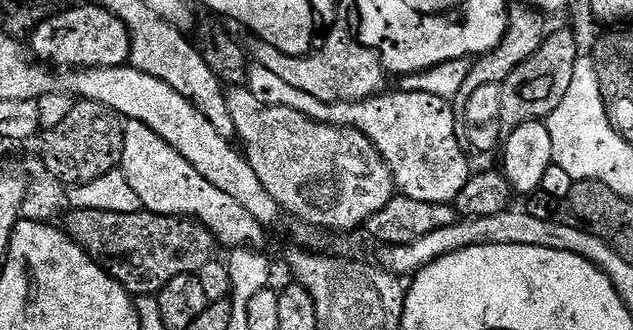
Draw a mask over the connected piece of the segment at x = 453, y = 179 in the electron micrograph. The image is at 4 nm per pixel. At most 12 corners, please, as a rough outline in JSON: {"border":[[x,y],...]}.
{"border":[[249,68],[263,105],[353,127],[396,190],[452,204],[471,174],[450,100],[394,89],[324,103]]}

